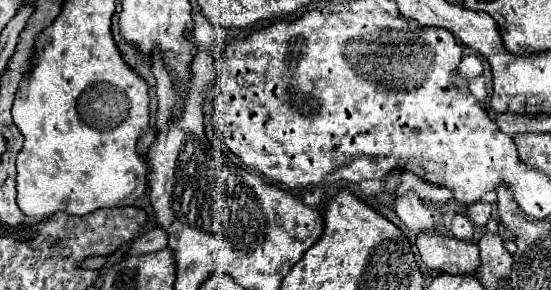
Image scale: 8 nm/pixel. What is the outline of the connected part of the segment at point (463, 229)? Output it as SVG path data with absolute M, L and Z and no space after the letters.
M454 216L452 220L452 234L458 238L458 240L466 240L470 242L472 236L474 236L474 228L472 228L472 222L466 218L466 216Z

